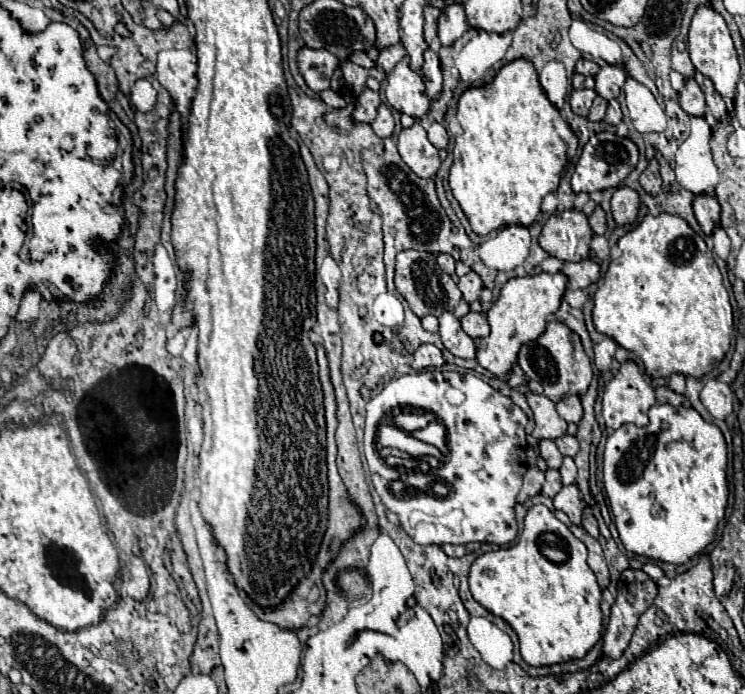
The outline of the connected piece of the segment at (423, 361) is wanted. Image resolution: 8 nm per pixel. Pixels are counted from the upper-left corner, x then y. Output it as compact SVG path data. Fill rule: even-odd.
M420 345L412 359L412 369L428 369L442 365L444 365L444 357L436 345Z

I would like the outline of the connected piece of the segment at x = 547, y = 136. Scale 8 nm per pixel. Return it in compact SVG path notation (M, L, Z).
M520 57L506 63L492 77L490 83L468 87L458 101L458 123L462 125L462 135L454 139L454 165L450 169L450 187L458 199L462 211L470 219L474 233L488 235L490 231L504 225L526 225L530 227L540 213L542 199L556 191L560 183L560 173L568 159L576 155L578 137L570 125L562 119L556 105L546 97L538 73L530 59Z

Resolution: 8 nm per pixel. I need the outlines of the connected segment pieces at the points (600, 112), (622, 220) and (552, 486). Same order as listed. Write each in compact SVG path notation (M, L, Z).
M598 95L598 97L594 99L594 103L592 103L592 109L590 109L588 119L590 119L590 121L602 121L604 115L606 115L606 109L608 109L608 101Z
M618 187L612 195L610 207L612 207L612 217L618 225L626 225L626 223L634 223L636 215L638 215L638 193L630 187Z
M546 469L546 485L544 485L544 493L548 493L550 497L556 495L562 489L562 481L560 481L560 473L558 469Z

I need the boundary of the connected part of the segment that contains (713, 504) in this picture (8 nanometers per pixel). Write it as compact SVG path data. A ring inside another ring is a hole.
M652 405L650 425L622 425L616 429L604 449L604 489L614 513L614 523L626 551L650 557L652 561L688 563L694 555L702 553L714 539L716 527L724 517L728 503L728 481L726 481L728 451L722 431L702 419L694 407L672 407ZM660 421L668 421L668 429L660 431Z

